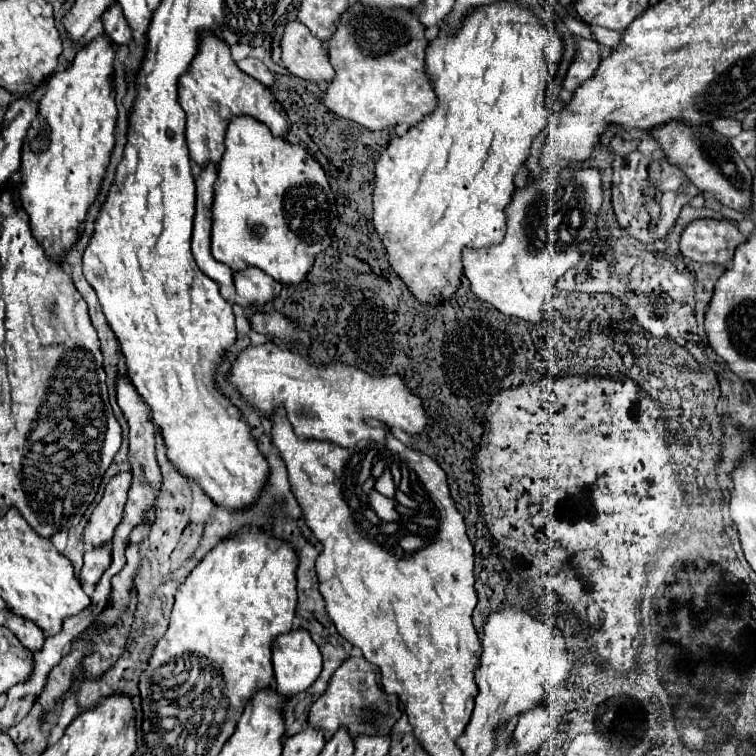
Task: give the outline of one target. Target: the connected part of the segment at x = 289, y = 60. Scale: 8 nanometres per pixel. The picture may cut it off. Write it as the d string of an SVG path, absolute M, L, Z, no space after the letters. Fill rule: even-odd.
M288 21L284 27L284 33L280 37L280 49L282 49L282 63L284 67L300 77L300 79L314 79L314 81L332 81L332 65L328 65L328 53L324 51L324 43L316 39L300 21Z

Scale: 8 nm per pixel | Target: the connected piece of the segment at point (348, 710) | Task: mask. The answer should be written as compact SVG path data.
M350 657L348 661L344 661L344 665L340 665L340 669L336 669L326 693L314 701L308 715L308 725L318 727L328 739L340 727L344 727L352 737L388 735L400 715L398 697L386 695L380 689L380 673L376 673L376 667L368 665L364 657Z

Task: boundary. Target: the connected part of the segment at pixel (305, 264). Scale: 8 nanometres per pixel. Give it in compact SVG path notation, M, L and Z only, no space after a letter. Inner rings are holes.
M232 117L224 147L214 183L212 257L234 271L244 269L234 273L234 303L240 307L262 307L280 293L280 283L300 283L314 257L330 245L338 225L336 199L318 161L304 147L274 137L254 117ZM256 227L264 233L252 235Z

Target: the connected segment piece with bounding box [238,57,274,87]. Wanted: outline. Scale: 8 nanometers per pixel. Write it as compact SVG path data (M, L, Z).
M246 57L246 59L242 59L242 61L238 61L238 67L244 71L244 73L248 73L250 77L254 77L254 79L258 79L262 85L266 85L266 87L270 87L272 85L272 73L268 71L268 67L262 63L262 61L258 61L258 59L254 59L254 57Z

